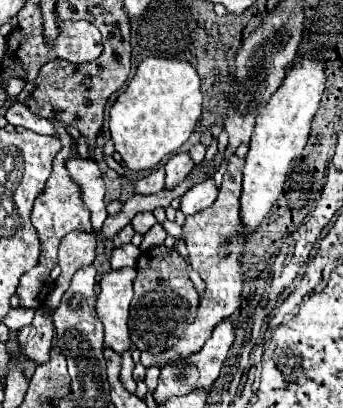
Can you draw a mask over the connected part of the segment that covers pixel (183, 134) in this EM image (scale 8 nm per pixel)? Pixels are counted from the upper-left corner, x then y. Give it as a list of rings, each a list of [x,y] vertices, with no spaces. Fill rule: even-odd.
[[[148,56],[138,64],[134,78],[110,108],[112,142],[130,170],[152,170],[166,154],[178,150],[190,138],[200,114],[200,76],[192,62]]]

